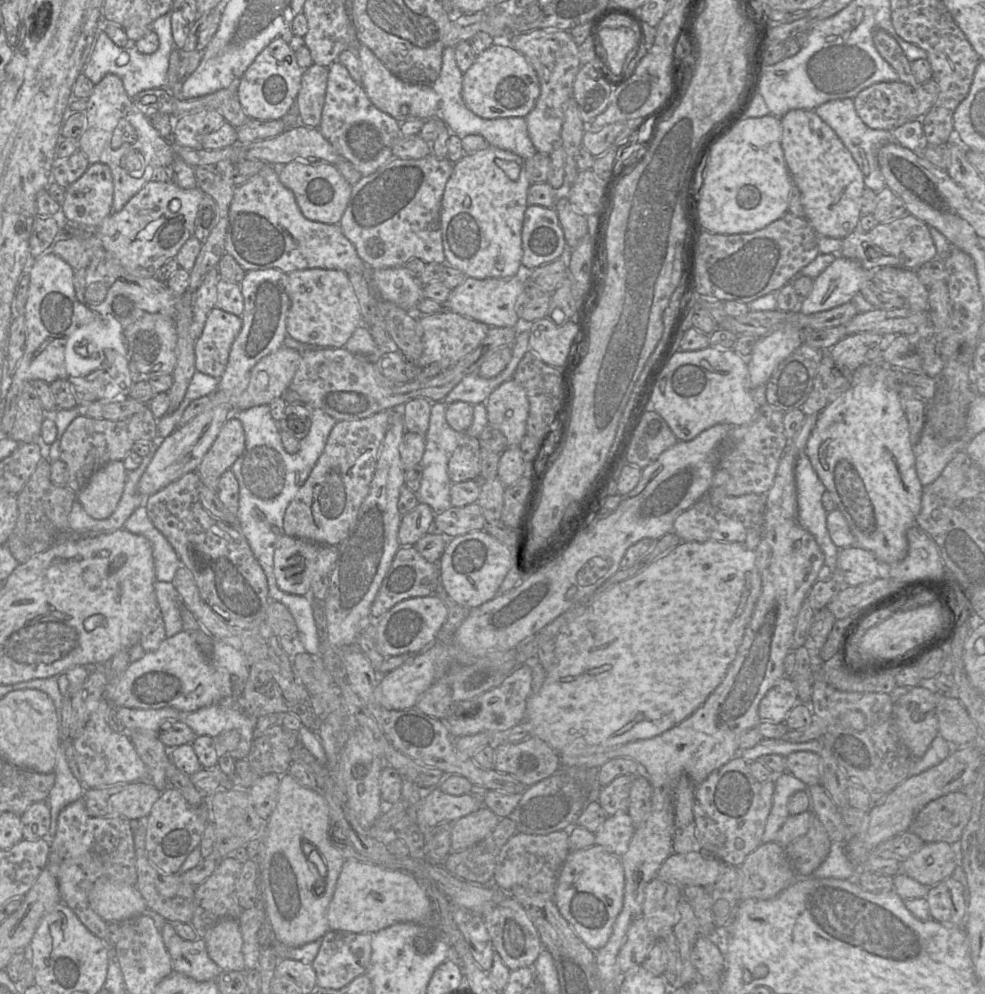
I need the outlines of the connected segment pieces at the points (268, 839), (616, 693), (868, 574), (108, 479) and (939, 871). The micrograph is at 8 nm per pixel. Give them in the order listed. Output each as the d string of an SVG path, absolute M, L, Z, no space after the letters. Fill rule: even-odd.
M289 773L280 776L276 805L265 821L256 862L261 873L263 909L278 941L300 947L322 939L330 930L327 911L345 858L329 840L329 806L316 791L299 784ZM303 843L312 844L323 857L327 874L323 883L305 855Z
M680 542L632 578L613 585L599 595L588 597L587 601L579 602L585 603L586 608L556 636L554 664L547 671L540 691L529 697L524 720L533 726L535 737L545 741L558 753L575 739L584 739L590 745L615 746L663 734L693 714L722 682L737 655L761 591L762 579L755 551L738 542Z
M855 545L840 549L838 567L848 586L873 581L884 573L884 566L872 552Z
M123 461L107 463L91 476L76 500L93 519L107 519L122 497L127 473Z
M946 842L925 843L919 851L900 860L899 873L928 887L951 877L959 865L951 845Z

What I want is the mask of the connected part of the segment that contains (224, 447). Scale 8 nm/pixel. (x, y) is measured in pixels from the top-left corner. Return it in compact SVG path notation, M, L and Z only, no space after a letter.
M230 416L197 468L200 483L217 492L221 475L231 469L245 449L241 422Z

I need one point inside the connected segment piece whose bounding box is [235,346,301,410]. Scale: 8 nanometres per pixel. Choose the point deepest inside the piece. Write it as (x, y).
(269, 379)

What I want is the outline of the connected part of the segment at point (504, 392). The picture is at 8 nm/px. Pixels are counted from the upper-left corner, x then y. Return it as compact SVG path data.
M510 379L498 386L484 403L488 425L497 428L505 436L508 447L519 446L526 435L529 401L525 390Z

